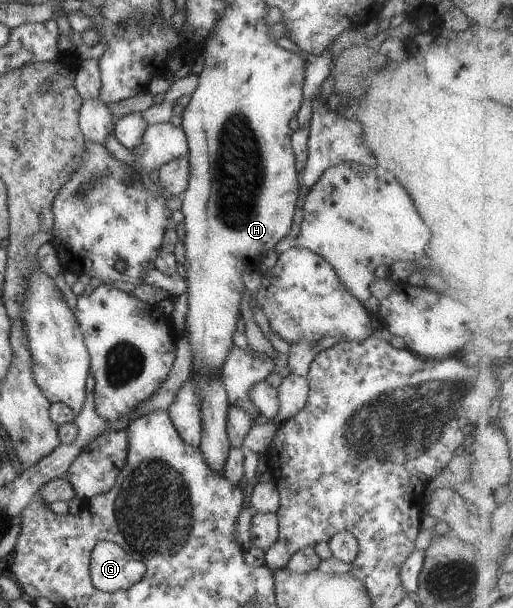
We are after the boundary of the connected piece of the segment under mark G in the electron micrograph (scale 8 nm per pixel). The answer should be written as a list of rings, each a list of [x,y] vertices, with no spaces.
[[[101,541],[93,546],[89,559],[91,584],[103,592],[125,590],[145,574],[145,564],[131,558],[115,543]]]

